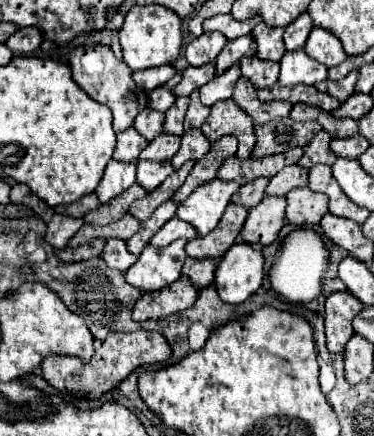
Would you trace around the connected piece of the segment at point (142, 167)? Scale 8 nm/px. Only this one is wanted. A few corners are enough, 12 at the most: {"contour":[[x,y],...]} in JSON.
{"contour":[[136,163],[136,181],[154,191],[172,171],[172,163]]}

